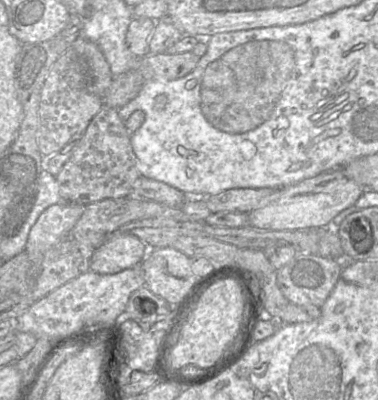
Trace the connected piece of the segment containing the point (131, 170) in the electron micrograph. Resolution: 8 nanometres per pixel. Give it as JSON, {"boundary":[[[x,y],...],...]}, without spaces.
{"boundary":[[[103,105],[55,177],[63,201],[88,205],[108,198],[131,196],[140,176],[130,136],[118,109]]]}

